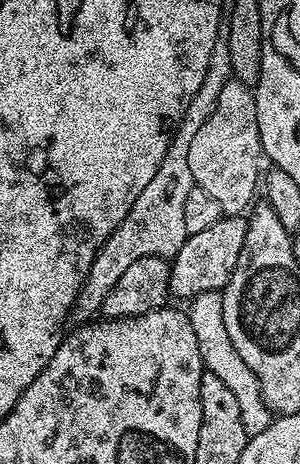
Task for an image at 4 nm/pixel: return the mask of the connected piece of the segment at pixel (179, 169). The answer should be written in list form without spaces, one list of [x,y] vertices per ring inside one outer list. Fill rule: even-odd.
[[[222,33],[215,41],[215,49],[211,49],[211,65],[207,65],[207,77],[203,77],[203,85],[199,85],[199,93],[191,97],[191,105],[187,105],[187,113],[181,118],[181,123],[174,131],[167,154],[164,155],[155,177],[151,177],[150,183],[143,188],[143,193],[135,197],[135,205],[131,205],[131,213],[123,217],[115,233],[111,233],[111,237],[107,237],[107,241],[99,249],[89,270],[89,276],[85,278],[85,283],[77,294],[77,300],[73,303],[71,315],[74,320],[76,318],[77,321],[92,320],[101,310],[103,297],[111,293],[115,281],[119,281],[120,275],[132,263],[139,261],[139,257],[172,260],[173,256],[179,253],[187,237],[183,225],[183,205],[187,202],[187,193],[191,193],[195,185],[191,177],[191,164],[187,162],[187,152],[191,150],[191,141],[196,131],[202,127],[203,121],[211,117],[211,113],[215,113],[223,85],[227,85],[227,81],[232,78],[231,49],[227,49],[227,37]]]

